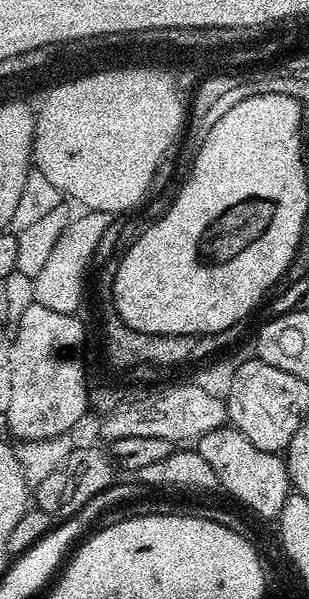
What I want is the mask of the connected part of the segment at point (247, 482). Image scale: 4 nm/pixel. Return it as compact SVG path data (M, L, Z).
M232 426L216 428L195 441L195 450L215 470L218 485L226 488L241 504L263 519L272 521L283 510L283 502L291 495L289 467L278 453L259 450Z

